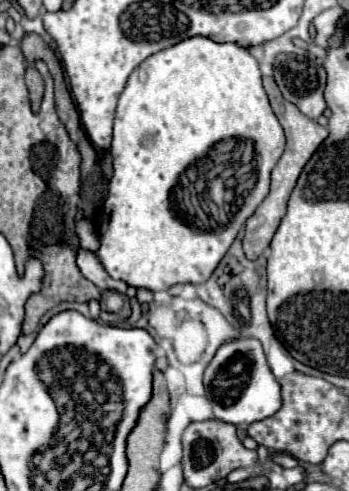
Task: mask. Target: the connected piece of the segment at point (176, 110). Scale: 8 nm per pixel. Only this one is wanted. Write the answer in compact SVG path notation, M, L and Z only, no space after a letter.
M198 35L150 55L132 71L118 99L114 141L110 147L114 175L97 221L97 234L102 241L98 257L102 265L114 279L152 291L164 291L176 283L204 283L226 255L244 221L268 195L270 171L278 163L282 151L284 131L270 109L258 61L248 49L236 43L216 43Z

